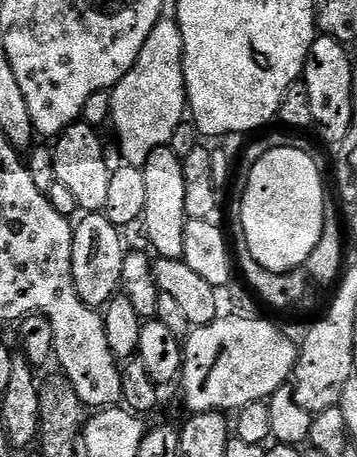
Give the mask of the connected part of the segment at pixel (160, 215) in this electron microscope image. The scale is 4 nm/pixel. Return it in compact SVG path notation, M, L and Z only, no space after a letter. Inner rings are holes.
M161 146L148 156L140 168L144 172L145 199L141 225L146 225L146 238L154 245L153 253L159 258L179 258L184 252L184 168L182 159L171 152L169 146Z

